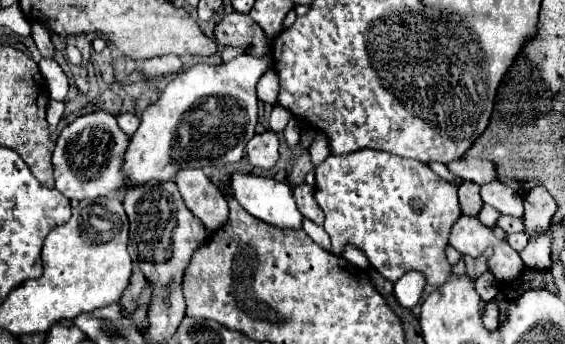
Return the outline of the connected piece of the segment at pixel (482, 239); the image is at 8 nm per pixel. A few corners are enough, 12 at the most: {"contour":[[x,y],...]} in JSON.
{"contour":[[461,216],[451,228],[449,246],[479,258],[495,246],[491,228],[475,216]]}

